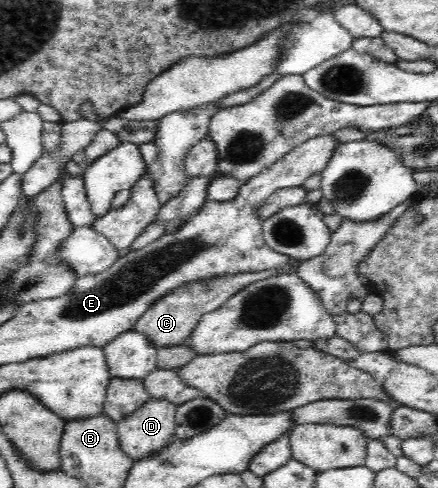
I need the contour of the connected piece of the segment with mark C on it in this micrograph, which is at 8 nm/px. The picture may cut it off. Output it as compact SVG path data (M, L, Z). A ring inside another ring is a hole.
M302 261L292 262L286 265L286 268L278 268L278 270L264 270L254 273L239 273L225 275L221 278L212 278L209 280L192 282L190 285L181 287L173 294L160 298L158 302L153 302L153 306L136 322L134 331L145 334L150 342L156 348L164 348L164 346L176 346L187 342L192 331L200 323L200 320L207 313L221 308L225 302L243 290L246 286L251 286L254 282L259 282L277 275L297 273Z

